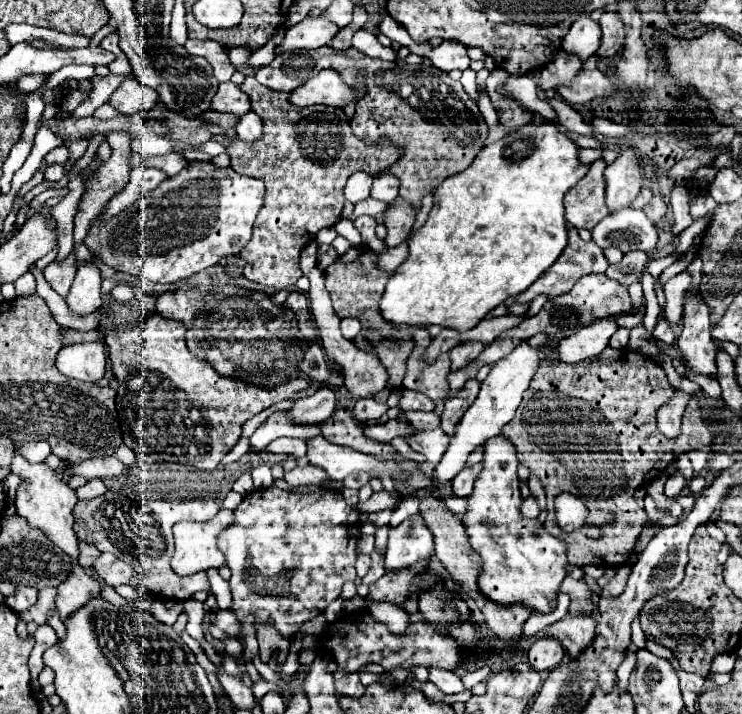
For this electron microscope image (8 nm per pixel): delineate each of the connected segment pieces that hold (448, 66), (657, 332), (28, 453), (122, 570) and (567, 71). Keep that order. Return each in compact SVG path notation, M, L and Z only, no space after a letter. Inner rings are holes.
M445 40L441 46L433 48L429 58L431 58L431 64L435 68L441 68L443 72L465 70L471 62L467 56L467 48L461 42L453 42L453 40Z
M661 316L661 318L657 320L657 324L655 324L653 338L655 338L657 342L663 342L663 344L673 344L673 342L675 342L675 334L671 332L671 326L669 326L669 322L667 322L663 316Z
M39 440L39 442L27 442L27 444L19 446L19 454L27 462L35 464L35 462L43 462L51 454L51 446L49 446L49 442L43 442L43 440Z
M101 552L99 558L95 560L93 568L97 570L97 574L109 584L109 586L117 586L117 584L129 584L131 580L131 566L127 566L123 560L115 558L111 552Z
M557 50L555 62L547 64L541 70L541 78L537 80L537 84L545 92L551 88L555 90L561 84L569 84L579 74L581 68L583 68L583 62L579 62L579 58L571 58L569 54L563 54L563 50Z

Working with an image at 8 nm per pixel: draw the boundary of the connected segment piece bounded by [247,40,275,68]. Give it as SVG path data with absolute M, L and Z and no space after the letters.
M271 40L263 50L255 50L255 52L249 56L247 66L251 66L251 68L261 68L261 66L271 64L273 58L275 58L275 46L273 46L273 40Z

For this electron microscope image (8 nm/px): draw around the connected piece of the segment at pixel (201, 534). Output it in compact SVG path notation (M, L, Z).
M219 510L219 514L207 522L187 522L187 526L175 526L175 554L171 560L173 570L179 576L205 572L209 568L225 566L225 556L217 548L217 536L231 526L233 512Z

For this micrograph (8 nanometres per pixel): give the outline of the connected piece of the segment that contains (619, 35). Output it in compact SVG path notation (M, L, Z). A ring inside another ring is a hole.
M605 12L599 20L601 24L601 46L595 52L599 58L613 58L623 48L623 22L619 22L619 16L615 12Z

